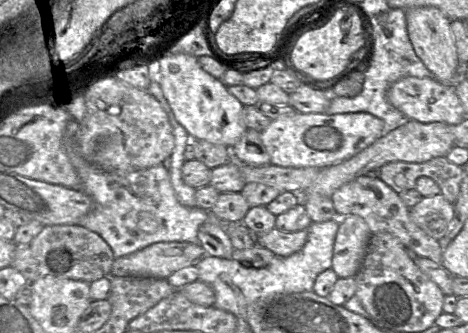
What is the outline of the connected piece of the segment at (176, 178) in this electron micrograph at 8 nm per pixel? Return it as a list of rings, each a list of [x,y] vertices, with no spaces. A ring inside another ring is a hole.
[[[151,81],[147,91],[160,103],[173,128],[175,145],[170,155],[170,170],[159,164],[124,174],[106,172],[87,162],[78,152],[76,142],[73,146],[69,145],[69,160],[80,180],[80,189],[75,190],[84,192],[93,200],[92,210],[80,219],[78,225],[99,234],[111,247],[114,258],[126,256],[158,242],[199,243],[198,229],[207,222],[211,214],[196,206],[196,189],[185,184],[182,179],[184,151],[192,139],[176,120],[160,84]]]

